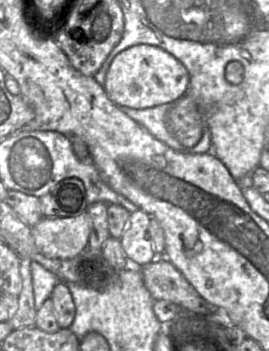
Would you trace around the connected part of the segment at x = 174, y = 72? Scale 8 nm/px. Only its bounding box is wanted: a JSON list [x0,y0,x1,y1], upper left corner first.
[104,44,189,109]

